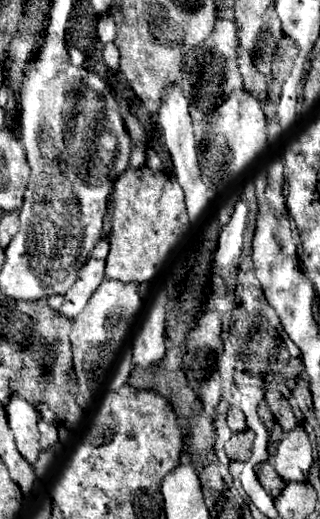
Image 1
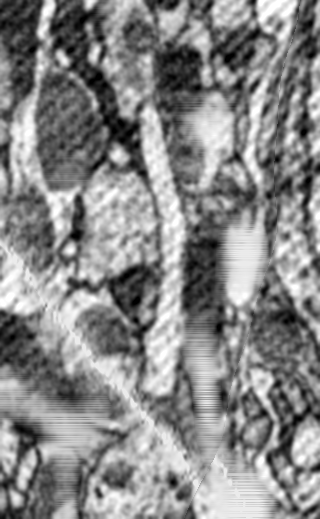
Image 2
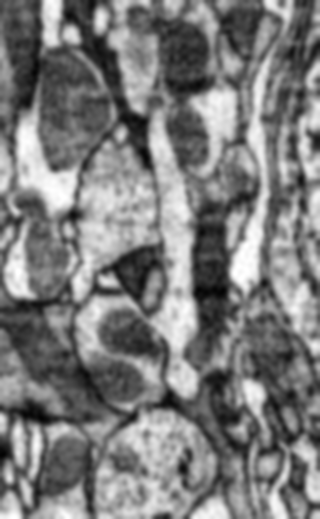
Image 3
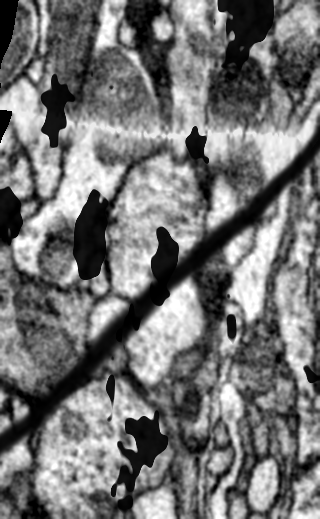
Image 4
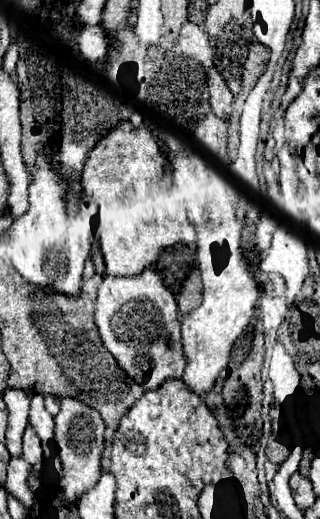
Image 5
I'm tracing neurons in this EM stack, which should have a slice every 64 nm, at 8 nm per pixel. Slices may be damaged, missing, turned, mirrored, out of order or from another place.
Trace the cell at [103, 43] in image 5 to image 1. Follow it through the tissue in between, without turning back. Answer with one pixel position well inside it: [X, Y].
[111, 53]

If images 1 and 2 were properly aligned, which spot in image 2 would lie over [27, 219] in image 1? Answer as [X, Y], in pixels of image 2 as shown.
[0, 223]

